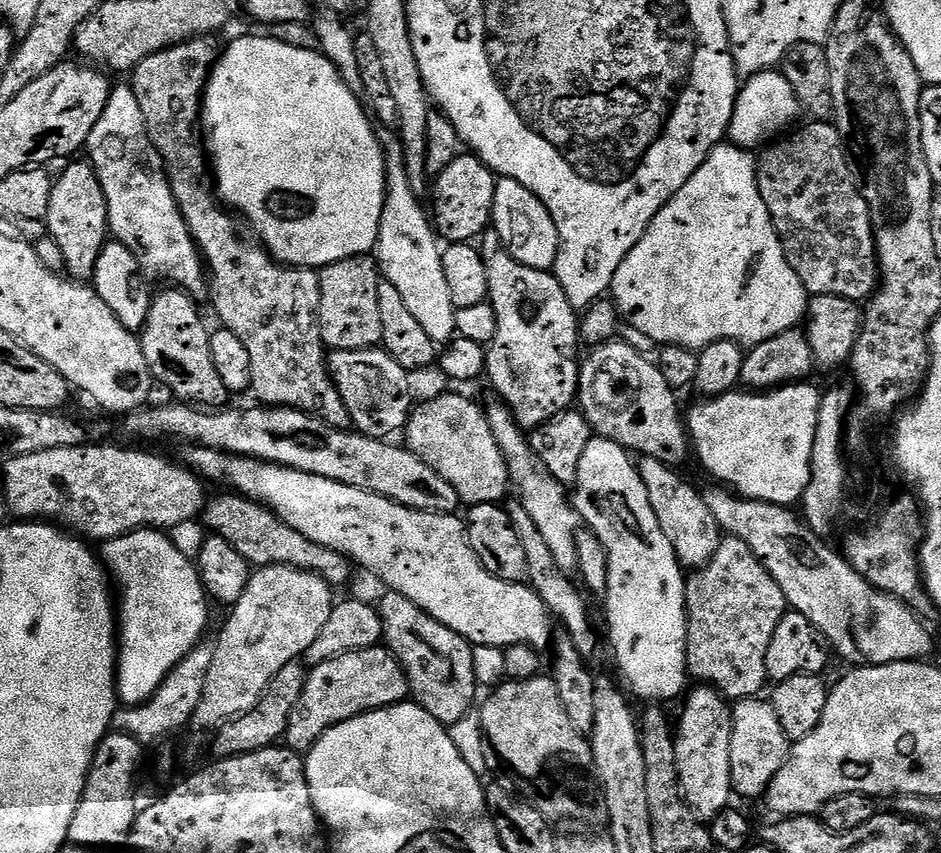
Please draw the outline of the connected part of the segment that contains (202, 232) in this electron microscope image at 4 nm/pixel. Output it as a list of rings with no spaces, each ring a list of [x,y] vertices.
[[[212,38],[188,40],[146,58],[131,73],[130,87],[142,106],[142,114],[148,120],[148,132],[154,146],[164,155],[164,163],[168,165],[168,181],[172,183],[180,212],[206,261],[212,302],[220,315],[219,323],[238,334],[250,353],[251,395],[256,395],[261,405],[299,408],[302,412],[315,413],[331,428],[348,428],[350,421],[346,402],[342,402],[342,394],[338,394],[336,383],[328,373],[329,353],[325,349],[320,329],[319,271],[289,268],[273,260],[255,228],[229,211],[214,191],[210,168],[206,163],[206,136],[202,131],[202,101],[208,87],[208,77],[218,59],[218,48],[216,52],[214,41]]]

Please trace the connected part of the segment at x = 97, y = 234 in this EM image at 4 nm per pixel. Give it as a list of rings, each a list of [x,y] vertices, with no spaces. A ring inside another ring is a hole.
[[[83,163],[72,164],[55,177],[48,211],[48,235],[58,242],[62,258],[66,258],[67,275],[77,282],[88,282],[95,277],[98,258],[110,240],[104,191],[91,163]]]

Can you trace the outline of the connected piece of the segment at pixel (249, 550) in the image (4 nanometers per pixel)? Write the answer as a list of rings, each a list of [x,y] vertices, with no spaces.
[[[224,494],[228,496],[216,496],[207,501],[202,513],[202,521],[209,529],[209,533],[226,538],[242,558],[250,566],[256,568],[269,568],[271,564],[281,564],[297,568],[303,572],[315,572],[322,577],[327,584],[339,586],[344,584],[352,576],[353,565],[347,556],[338,554],[326,546],[318,546],[318,542],[310,542],[306,534],[298,534],[294,526],[286,526],[282,518],[278,518],[270,508],[263,504],[255,504],[239,494]]]

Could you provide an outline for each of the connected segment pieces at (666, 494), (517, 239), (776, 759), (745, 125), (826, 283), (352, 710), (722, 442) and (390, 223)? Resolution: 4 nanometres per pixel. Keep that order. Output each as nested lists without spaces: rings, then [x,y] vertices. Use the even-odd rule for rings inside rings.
[[[649,456],[639,461],[640,477],[646,486],[646,494],[650,498],[650,506],[654,506],[654,518],[658,518],[658,526],[662,526],[662,534],[670,538],[670,546],[674,546],[674,554],[685,569],[695,570],[708,564],[710,558],[718,550],[722,539],[722,530],[710,514],[710,506],[706,506],[701,489],[687,484],[679,476],[675,467],[666,465],[661,460]]]
[[[501,179],[498,184],[498,224],[503,247],[522,266],[551,269],[560,253],[560,235],[556,229],[556,217],[548,211],[538,197],[526,186],[513,180]]]
[[[743,699],[732,708],[730,774],[737,797],[763,797],[778,770],[782,770],[790,751],[790,741],[782,730],[782,722],[778,722],[778,714],[774,714],[767,699],[762,699]]]
[[[783,71],[760,72],[743,81],[730,118],[727,139],[745,150],[763,149],[769,141],[779,137],[779,132],[801,112],[800,100]]]
[[[808,122],[789,140],[783,140],[769,143],[759,153],[756,177],[758,190],[770,210],[770,218],[784,247],[785,258],[801,279],[809,297],[837,296],[857,302],[867,301],[875,293],[881,277],[876,255],[876,232],[872,228],[870,206],[866,198],[862,198],[860,185],[850,167],[845,137],[841,136],[835,123]]]
[[[377,646],[342,654],[342,658],[322,662],[308,672],[302,694],[294,706],[294,714],[290,714],[290,726],[284,740],[292,751],[306,754],[315,746],[318,738],[326,734],[326,730],[364,712],[403,704],[409,696],[408,675],[396,661],[396,655],[388,651],[387,647]]]
[[[801,382],[799,384],[785,384],[779,388],[771,390],[733,390],[714,396],[701,399],[701,404],[696,404],[686,412],[686,427],[690,437],[691,447],[694,449],[694,460],[704,467],[704,472],[708,476],[713,476],[715,483],[720,486],[727,486],[737,496],[745,500],[761,500],[767,504],[783,504],[785,506],[796,506],[803,501],[804,491],[812,477],[812,451],[814,450],[814,438],[816,437],[816,427],[818,426],[818,410],[822,399],[821,389],[816,389],[812,382]]]
[[[380,126],[375,129],[375,134],[380,141],[380,149],[384,152],[386,187],[382,222],[374,256],[378,261],[381,277],[387,284],[394,286],[398,294],[402,294],[406,310],[414,314],[414,319],[421,324],[422,330],[426,330],[426,334],[430,334],[434,343],[444,346],[457,335],[458,309],[452,301],[450,286],[446,280],[442,244],[425,205],[423,208],[419,198],[416,197],[417,189],[412,179],[408,177],[399,131],[388,126]]]

